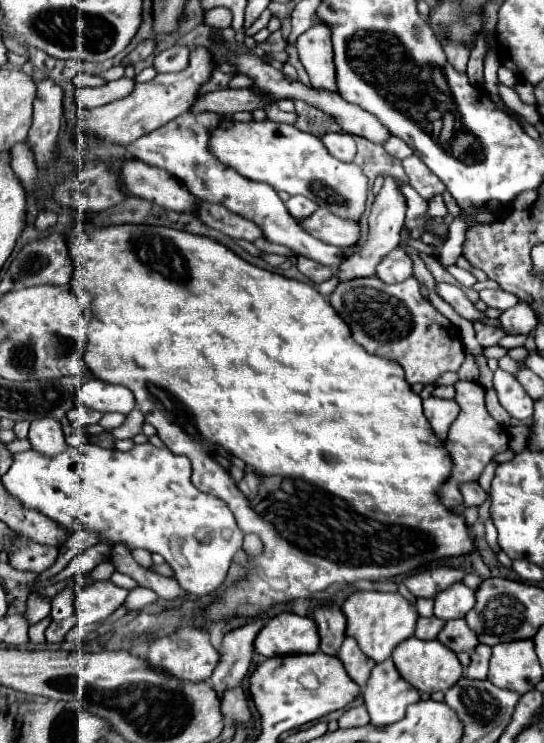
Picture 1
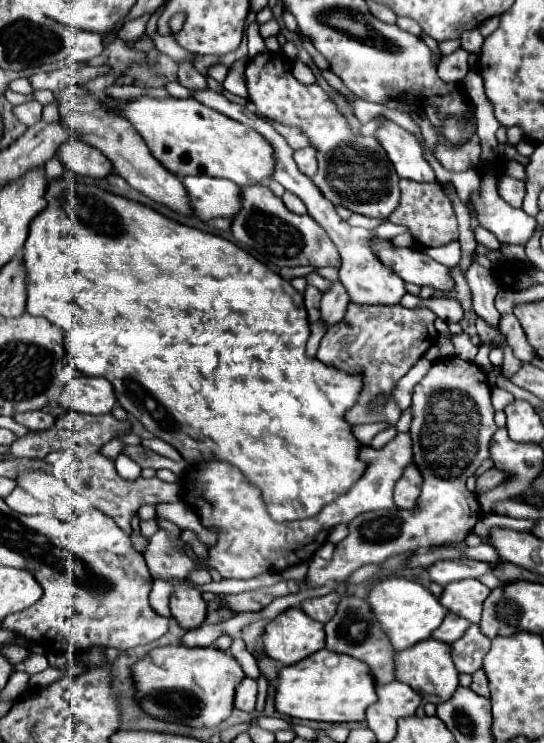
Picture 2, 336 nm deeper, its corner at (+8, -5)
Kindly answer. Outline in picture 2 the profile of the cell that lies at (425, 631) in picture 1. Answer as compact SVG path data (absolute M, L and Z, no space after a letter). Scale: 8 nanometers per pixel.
M448 613L446 621L442 621L442 625L438 627L438 631L434 631L434 639L442 641L442 643L454 643L456 639L460 639L464 635L464 631L470 627L470 621Z

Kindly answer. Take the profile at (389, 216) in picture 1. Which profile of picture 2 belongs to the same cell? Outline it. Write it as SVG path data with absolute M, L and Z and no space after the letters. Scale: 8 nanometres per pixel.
M334 281L330 285L328 291L322 293L322 301L320 301L320 311L322 311L322 321L326 325L334 325L338 323L344 313L346 313L346 305L348 305L348 295L346 295L346 289L342 287L340 281Z

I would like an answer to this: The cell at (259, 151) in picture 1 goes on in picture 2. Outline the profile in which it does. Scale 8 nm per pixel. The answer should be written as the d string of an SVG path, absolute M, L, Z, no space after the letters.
M138 97L124 107L122 115L144 137L152 155L180 179L184 175L208 175L248 187L274 175L274 149L258 131L204 107L196 99Z

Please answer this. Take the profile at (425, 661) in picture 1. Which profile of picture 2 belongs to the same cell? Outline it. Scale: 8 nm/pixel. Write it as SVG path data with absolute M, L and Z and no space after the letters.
M426 639L418 643L418 647L400 651L394 655L394 665L396 665L396 679L402 683L408 683L412 689L418 691L418 695L422 693L424 701L430 701L434 705L450 699L458 687L458 671L450 657L450 645L442 641Z

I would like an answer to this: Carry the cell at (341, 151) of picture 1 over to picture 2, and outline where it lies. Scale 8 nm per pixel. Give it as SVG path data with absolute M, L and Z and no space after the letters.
M306 147L306 149L298 149L298 151L294 151L294 161L298 163L298 169L304 173L304 175L314 175L314 171L318 171L316 167L316 163L318 163L318 159L316 159L316 151L314 151L314 147Z

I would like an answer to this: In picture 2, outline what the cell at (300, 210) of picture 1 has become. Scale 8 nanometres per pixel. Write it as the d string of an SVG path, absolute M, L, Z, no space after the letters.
M284 193L282 195L282 201L284 201L284 205L290 209L290 211L294 211L294 213L298 213L298 215L304 215L306 213L306 205L294 195L294 193Z

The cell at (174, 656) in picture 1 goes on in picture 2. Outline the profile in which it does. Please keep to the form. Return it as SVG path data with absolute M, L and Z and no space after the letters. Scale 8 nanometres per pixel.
M172 579L174 593L170 597L172 617L178 621L182 629L198 629L206 619L206 603L200 593L184 585L184 579Z

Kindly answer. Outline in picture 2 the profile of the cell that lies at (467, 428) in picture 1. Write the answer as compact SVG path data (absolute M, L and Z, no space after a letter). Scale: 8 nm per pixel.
M446 357L432 365L430 373L416 385L414 399L412 399L414 419L410 427L412 435L412 449L414 449L414 461L422 471L424 485L422 495L414 509L410 511L370 511L354 517L348 523L348 535L336 543L332 561L310 561L308 577L304 579L304 587L322 587L326 583L340 583L350 573L354 573L358 567L368 563L382 563L390 555L396 555L400 551L416 551L416 549L428 549L438 545L458 545L462 543L474 529L482 507L478 507L476 493L466 489L466 479L476 473L476 469L482 465L484 459L490 457L490 439L494 431L498 431L494 423L494 407L490 403L490 385L486 379L486 373L470 361L462 361L460 357Z

